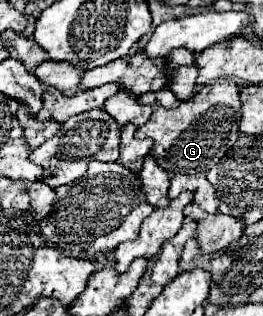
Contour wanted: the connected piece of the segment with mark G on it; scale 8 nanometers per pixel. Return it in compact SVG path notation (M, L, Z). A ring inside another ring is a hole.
M218 79L202 87L192 99L182 101L176 109L158 107L148 123L136 129L136 139L152 139L152 155L168 173L206 173L238 141L240 125L240 87L230 79Z

